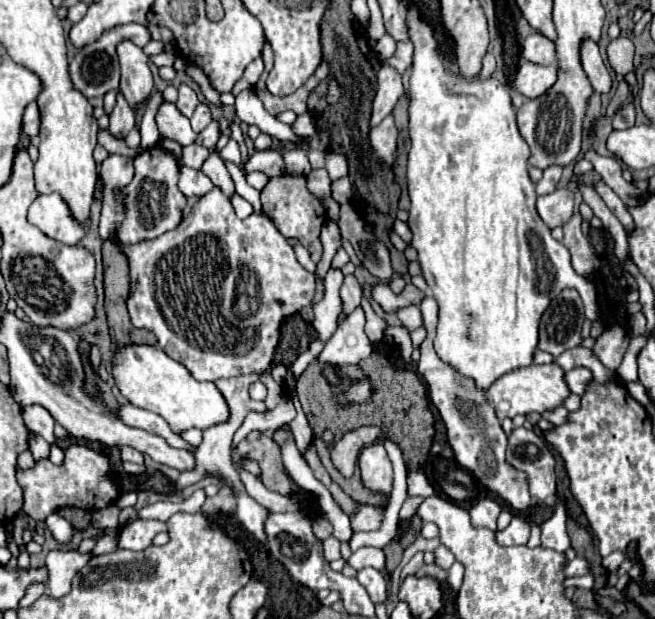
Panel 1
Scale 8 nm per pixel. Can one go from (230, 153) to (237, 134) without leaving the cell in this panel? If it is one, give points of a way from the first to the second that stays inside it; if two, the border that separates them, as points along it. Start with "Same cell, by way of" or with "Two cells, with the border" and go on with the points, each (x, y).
Two cells, with the border (231, 138), (236, 140), (236, 142), (240, 146), (242, 165)

